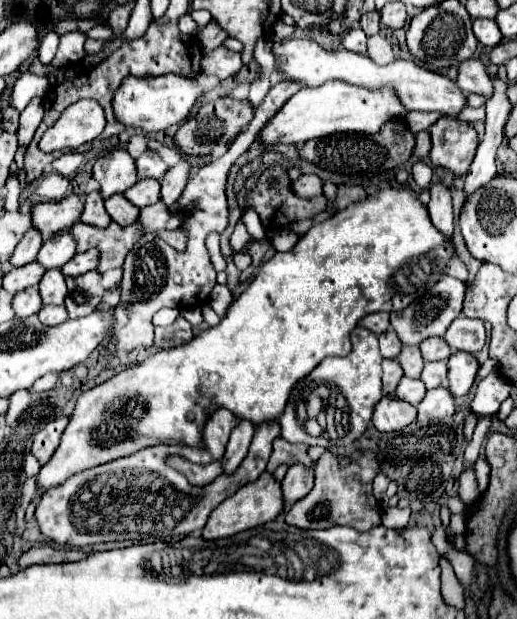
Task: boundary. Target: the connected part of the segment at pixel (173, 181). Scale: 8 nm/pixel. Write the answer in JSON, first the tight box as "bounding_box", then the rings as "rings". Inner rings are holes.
{"bounding_box":[160,160,192,206],"rings":[[[180,160],[176,166],[172,166],[164,178],[160,180],[162,184],[162,190],[160,190],[160,200],[166,204],[166,206],[172,206],[178,198],[180,198],[180,192],[184,190],[186,182],[188,182],[188,172],[190,172],[192,164],[188,160]]]}

